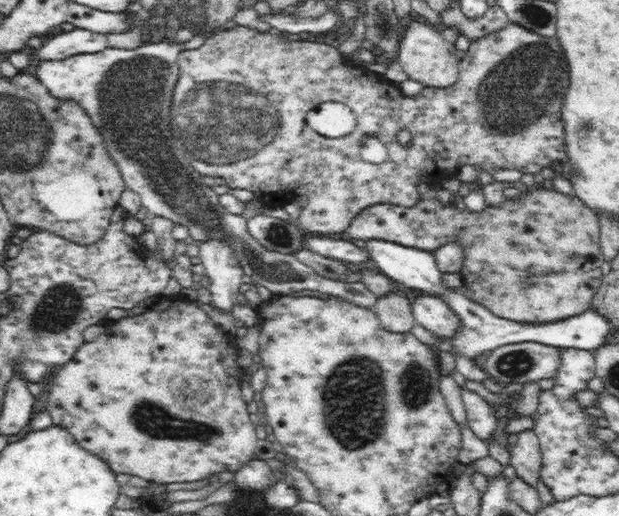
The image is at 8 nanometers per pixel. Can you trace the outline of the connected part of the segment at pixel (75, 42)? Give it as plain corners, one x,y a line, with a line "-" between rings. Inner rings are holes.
75,28
51,38
37,51
39,60
63,60
75,54
96,53
108,48
105,33
93,33
86,29

